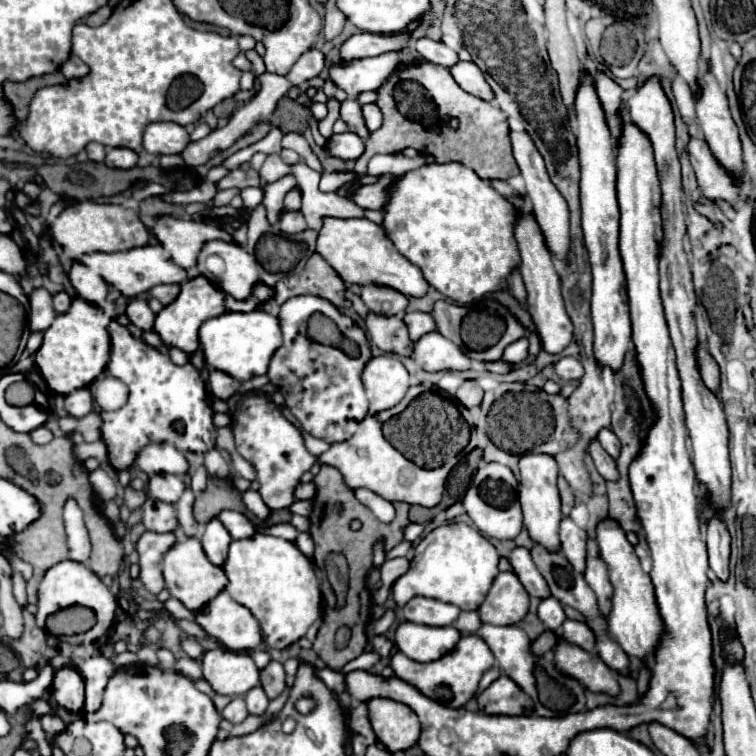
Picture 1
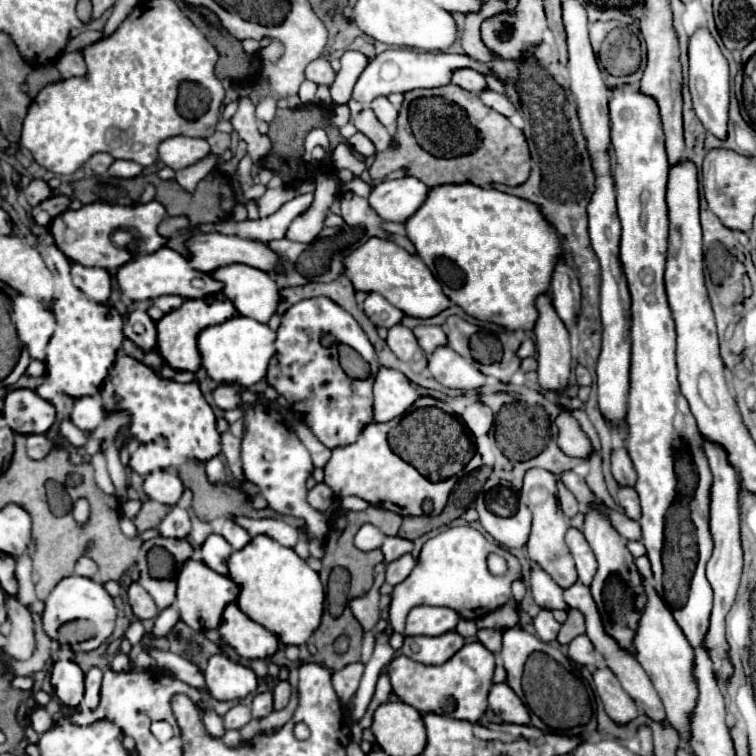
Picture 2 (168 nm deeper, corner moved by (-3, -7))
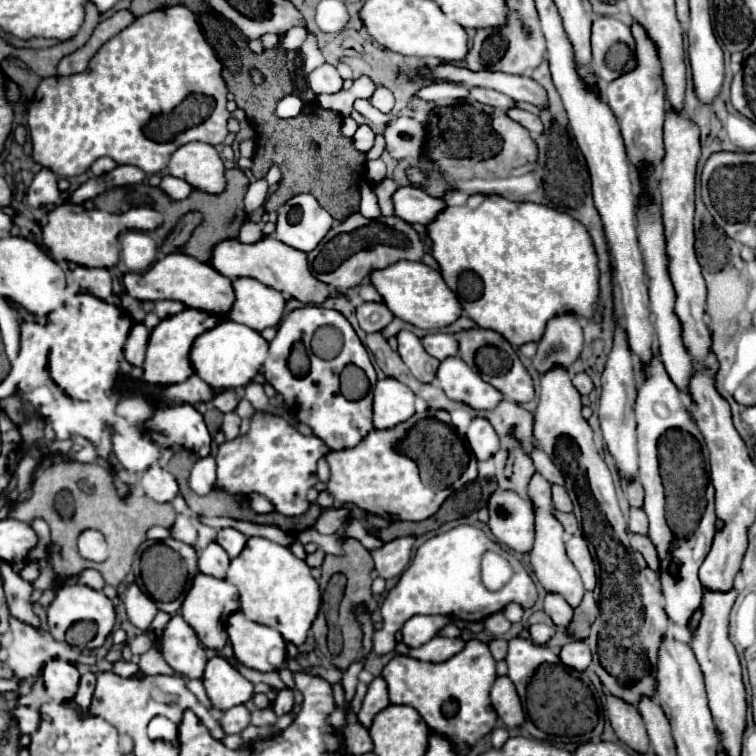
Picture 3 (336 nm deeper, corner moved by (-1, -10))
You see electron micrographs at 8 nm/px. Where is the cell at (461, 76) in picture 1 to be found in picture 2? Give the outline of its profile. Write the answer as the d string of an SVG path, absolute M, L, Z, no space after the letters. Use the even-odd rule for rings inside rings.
M487 89L487 91L479 93L479 99L481 99L487 107L491 107L491 109L499 111L499 113L501 113L501 115L505 115L505 117L511 117L511 115L515 113L513 103L511 103L507 97L503 97L503 95L499 95L499 93L491 91L491 89Z

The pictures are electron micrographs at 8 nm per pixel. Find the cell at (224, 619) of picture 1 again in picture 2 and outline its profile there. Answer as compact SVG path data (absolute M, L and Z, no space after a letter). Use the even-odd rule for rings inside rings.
M235 603L227 605L219 633L241 657L247 659L269 659L279 649L279 639L275 639L263 625L243 615Z

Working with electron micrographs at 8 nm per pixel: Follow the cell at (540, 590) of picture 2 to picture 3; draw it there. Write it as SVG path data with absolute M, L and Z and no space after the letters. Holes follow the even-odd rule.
M547 592L545 600L543 600L543 610L551 616L551 620L557 626L563 626L563 628L573 618L573 608L565 602L565 598L561 594L555 594L555 592Z

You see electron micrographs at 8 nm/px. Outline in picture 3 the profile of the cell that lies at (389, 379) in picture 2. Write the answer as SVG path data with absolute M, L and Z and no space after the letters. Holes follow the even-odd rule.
M383 378L373 388L373 426L393 428L415 414L415 394L395 378Z

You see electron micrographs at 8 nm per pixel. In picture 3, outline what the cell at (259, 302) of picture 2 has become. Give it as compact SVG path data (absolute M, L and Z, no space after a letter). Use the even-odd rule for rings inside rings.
M233 278L231 284L235 290L235 302L227 316L233 322L245 324L257 332L281 322L285 306L281 292L261 284L255 278Z

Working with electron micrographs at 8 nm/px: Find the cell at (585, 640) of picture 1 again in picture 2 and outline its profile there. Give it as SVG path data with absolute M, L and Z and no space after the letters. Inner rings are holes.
M579 635L569 643L567 657L579 665L595 665L599 661L599 655L587 635Z

